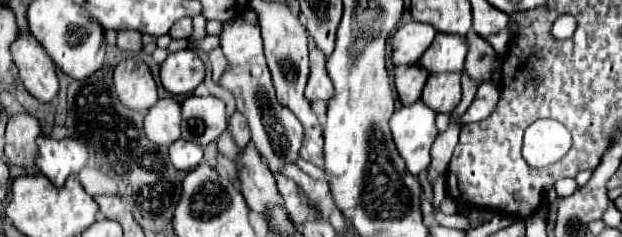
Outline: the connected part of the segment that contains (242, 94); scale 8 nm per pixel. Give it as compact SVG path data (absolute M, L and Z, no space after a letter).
M237 18L237 20L223 24L219 38L221 38L221 50L229 62L227 70L223 72L223 78L219 80L219 86L229 90L235 96L237 110L249 122L251 142L255 144L261 160L267 164L267 168L277 178L283 174L283 166L287 162L295 164L301 158L299 150L303 142L303 126L295 118L295 114L291 114L291 110L287 110L275 98L271 74L263 60L263 42L261 42L259 28Z

